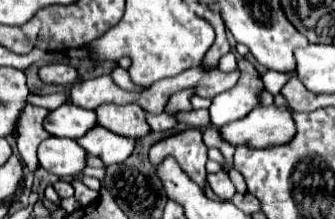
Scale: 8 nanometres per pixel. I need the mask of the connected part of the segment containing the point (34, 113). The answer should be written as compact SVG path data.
M23 108L19 116L19 138L17 138L17 150L21 156L21 162L27 166L31 174L37 172L37 146L49 136L43 130L43 118L47 116L47 108Z

